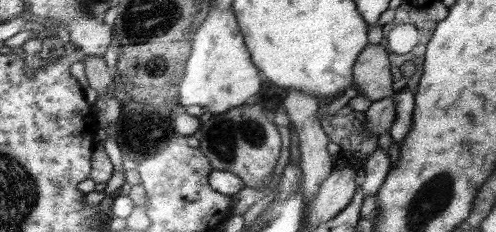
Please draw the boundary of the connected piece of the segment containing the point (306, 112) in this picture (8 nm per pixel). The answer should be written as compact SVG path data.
M290 89L283 101L285 111L288 118L293 122L295 131L298 133L299 150L301 156L300 166L303 172L303 190L302 193L306 197L306 202L318 192L321 182L328 178L332 170L332 155L326 149L329 138L326 136L324 128L321 126L321 121L317 117L319 111L320 100L314 95L306 95L302 91Z

